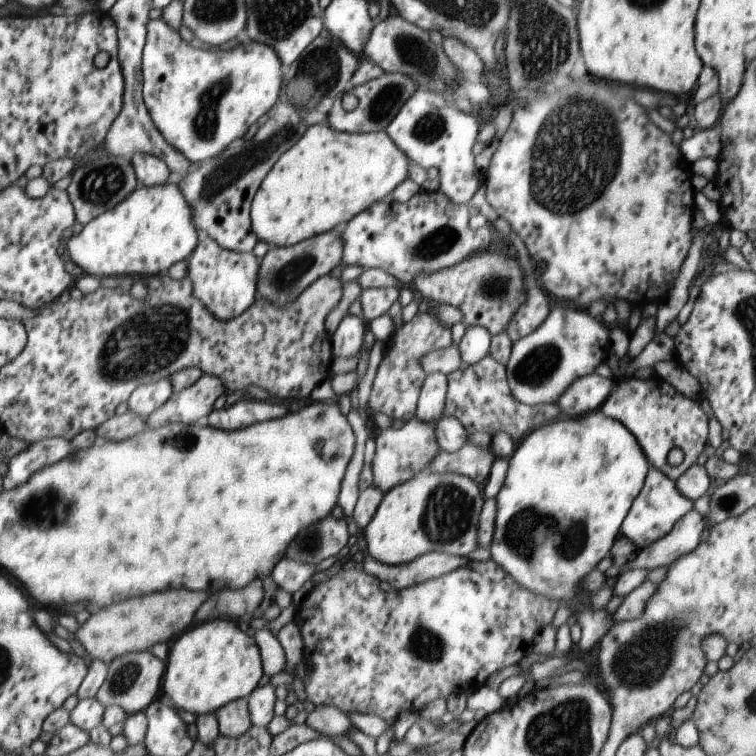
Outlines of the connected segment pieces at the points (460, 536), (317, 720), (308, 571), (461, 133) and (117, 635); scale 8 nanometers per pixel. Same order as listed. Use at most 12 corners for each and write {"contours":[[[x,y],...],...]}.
{"contours":[[[417,472],[362,529],[391,566],[478,548],[481,487]],[[315,706],[306,723],[327,738],[354,728],[334,706]],[[283,559],[272,580],[281,590],[306,590],[315,564]],[[416,89],[385,134],[438,191],[467,205],[479,185],[477,120]],[[167,590],[99,608],[75,634],[110,665],[177,642],[209,592]]]}

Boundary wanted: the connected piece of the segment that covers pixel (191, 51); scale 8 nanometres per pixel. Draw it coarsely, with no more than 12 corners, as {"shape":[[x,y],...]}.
{"shape":[[151,19],[143,94],[191,162],[278,103],[280,55],[212,52]]}

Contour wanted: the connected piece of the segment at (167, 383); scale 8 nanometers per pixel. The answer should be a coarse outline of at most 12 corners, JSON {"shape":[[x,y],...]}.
{"shape":[[170,378],[143,384],[128,408],[147,419],[173,394]]}

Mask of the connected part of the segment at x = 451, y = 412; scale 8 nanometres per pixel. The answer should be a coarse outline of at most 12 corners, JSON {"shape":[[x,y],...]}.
{"shape":[[487,354],[446,374],[439,418],[469,434],[549,424],[557,404],[517,402],[505,366]]}

